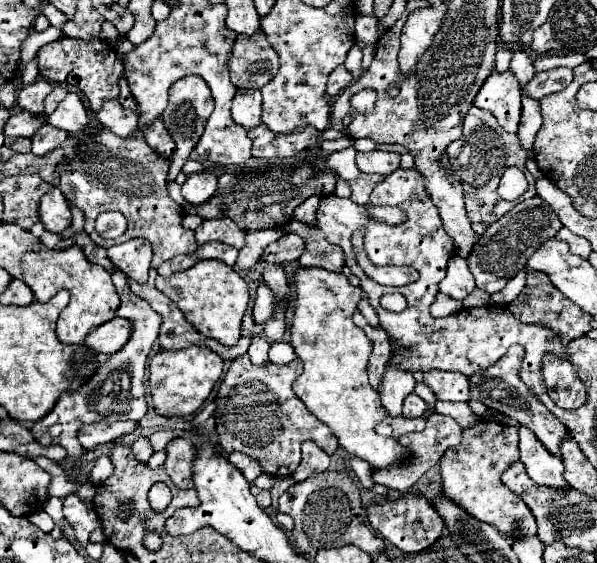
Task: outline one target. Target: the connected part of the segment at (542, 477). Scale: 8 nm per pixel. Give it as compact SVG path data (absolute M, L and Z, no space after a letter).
M518 426L520 432L520 462L526 466L528 476L536 484L552 486L552 488L564 488L568 486L562 478L562 460L554 454L548 454L544 446L540 446L540 440L532 436L532 430L526 430L526 426Z

